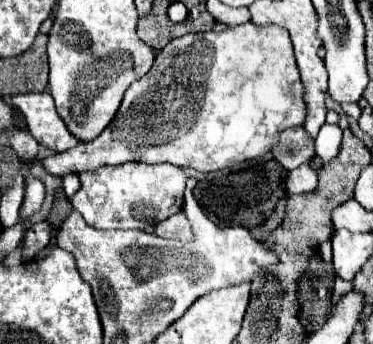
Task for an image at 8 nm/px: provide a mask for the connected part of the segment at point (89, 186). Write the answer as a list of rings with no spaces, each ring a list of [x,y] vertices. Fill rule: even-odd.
[[[125,162],[121,166],[103,166],[93,172],[79,174],[81,188],[71,198],[75,210],[81,212],[85,222],[97,230],[109,228],[137,228],[157,226],[161,220],[177,214],[183,208],[183,190],[187,182],[187,172],[173,164],[145,164],[145,162]]]

